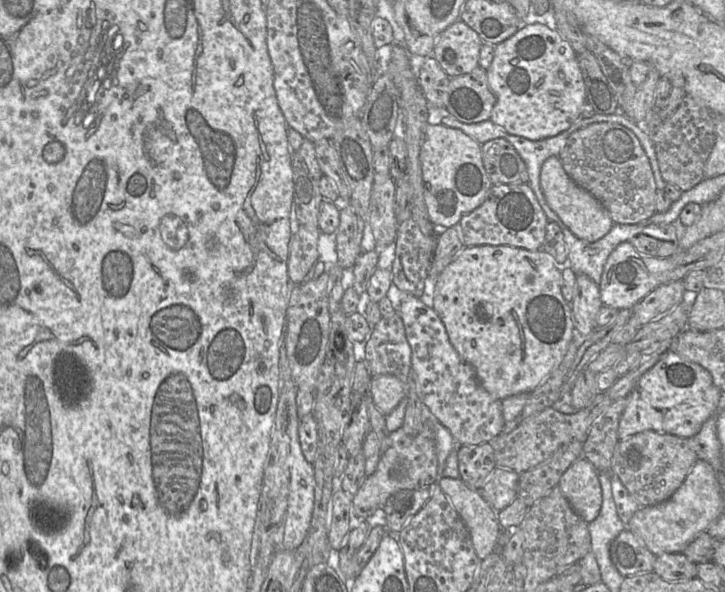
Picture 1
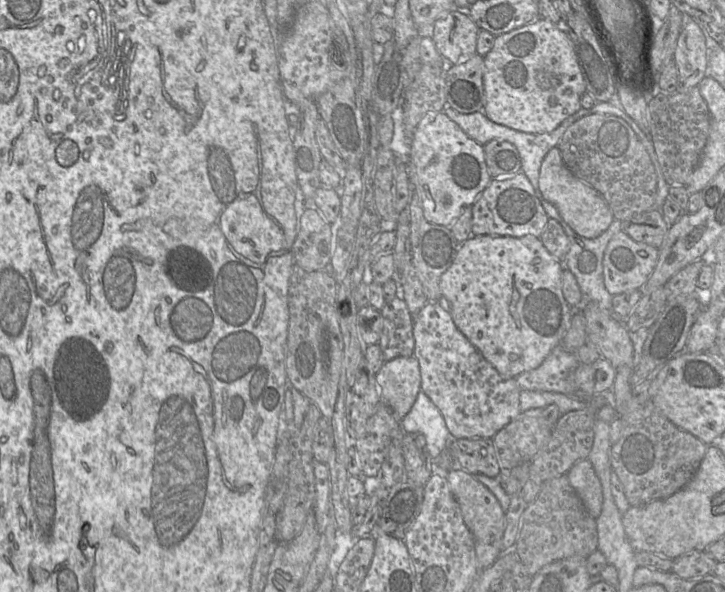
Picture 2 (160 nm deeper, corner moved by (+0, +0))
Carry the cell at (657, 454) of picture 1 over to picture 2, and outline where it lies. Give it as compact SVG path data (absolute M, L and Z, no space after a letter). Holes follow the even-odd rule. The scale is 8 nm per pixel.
M621 366L616 368L612 386L614 393L614 409L617 417L623 421L621 437L611 446L611 466L624 487L624 494L631 506L646 505L654 500L667 498L692 479L698 470L709 445L673 424L649 399L645 403L637 403L632 396L630 384L632 368Z

